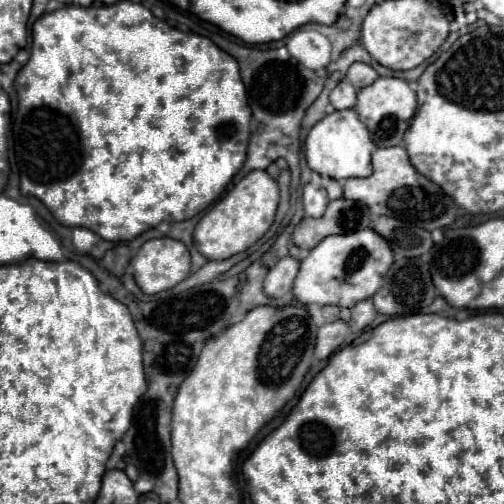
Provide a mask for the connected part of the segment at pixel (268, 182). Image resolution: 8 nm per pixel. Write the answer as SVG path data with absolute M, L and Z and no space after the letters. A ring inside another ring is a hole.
M252 170L230 192L226 192L196 224L194 246L208 260L226 260L238 252L244 252L256 240L260 240L274 222L278 208L278 184L266 170Z

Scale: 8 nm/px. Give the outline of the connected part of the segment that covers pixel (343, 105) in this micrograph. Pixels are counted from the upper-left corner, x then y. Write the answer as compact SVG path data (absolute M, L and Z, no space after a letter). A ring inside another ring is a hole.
M342 80L342 82L332 90L330 102L332 102L332 106L334 106L336 110L354 108L354 104L356 104L356 88L354 88L350 82Z

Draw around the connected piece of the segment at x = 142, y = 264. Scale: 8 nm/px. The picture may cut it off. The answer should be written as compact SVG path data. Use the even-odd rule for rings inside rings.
M154 238L142 244L130 264L142 292L158 294L174 288L190 274L190 252L174 238Z

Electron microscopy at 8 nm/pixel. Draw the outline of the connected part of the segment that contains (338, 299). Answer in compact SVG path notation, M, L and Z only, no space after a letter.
M370 228L352 234L328 236L316 248L312 248L310 254L300 262L292 294L300 304L306 306L332 304L340 308L352 308L360 300L368 300L378 292L392 262L394 256L388 242Z

